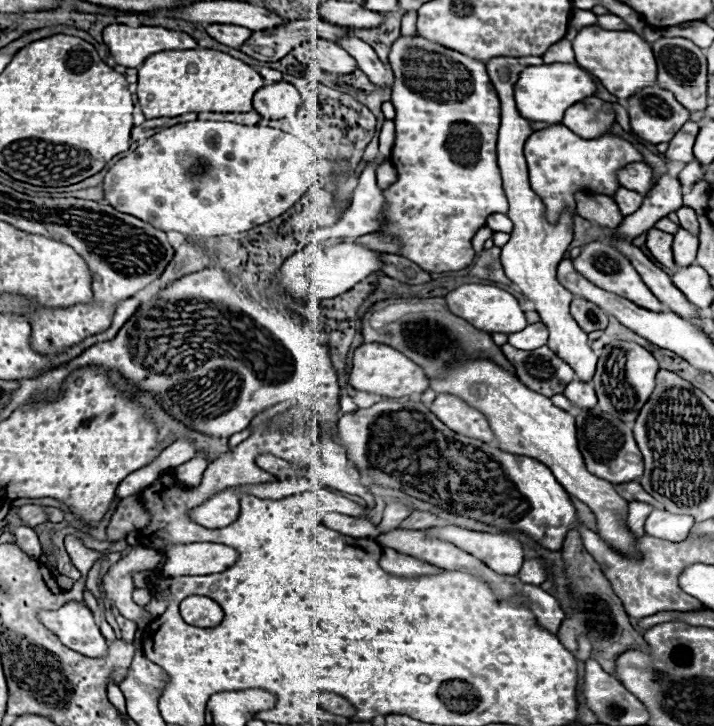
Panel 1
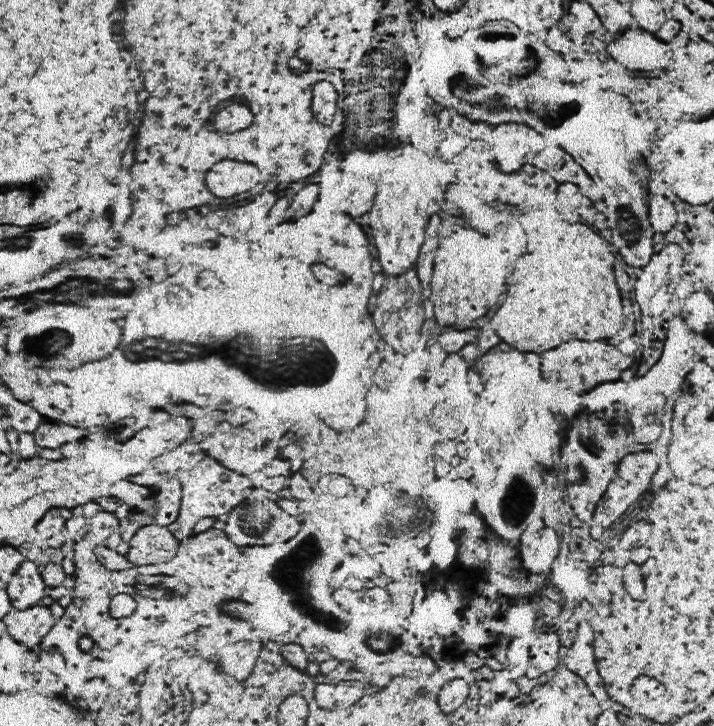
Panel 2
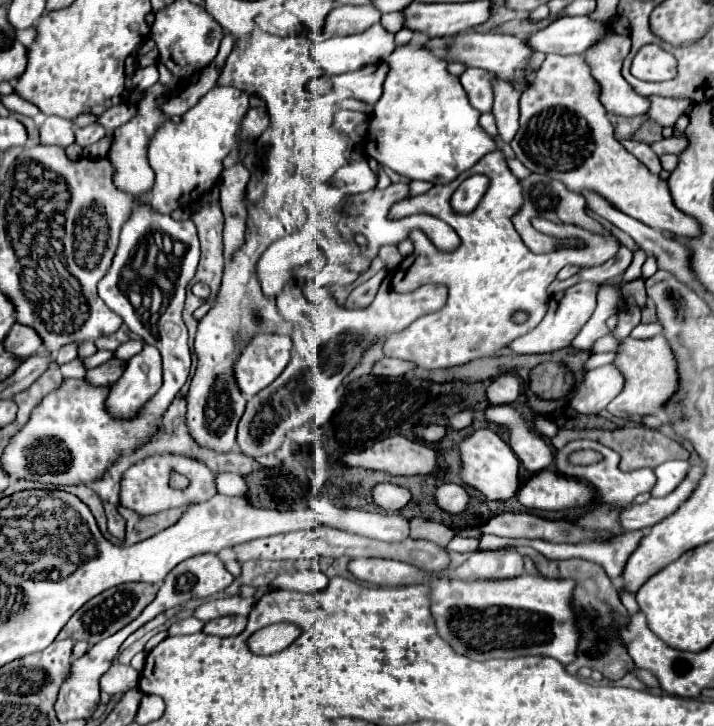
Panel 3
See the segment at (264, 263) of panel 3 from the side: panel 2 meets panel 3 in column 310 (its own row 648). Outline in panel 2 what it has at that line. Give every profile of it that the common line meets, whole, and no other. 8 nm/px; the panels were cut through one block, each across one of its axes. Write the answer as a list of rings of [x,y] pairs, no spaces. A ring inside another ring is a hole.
[[[250,642],[230,644],[220,654],[220,670],[232,674],[236,680],[242,680],[252,672],[258,652],[260,652],[260,642],[258,644],[250,644]]]

